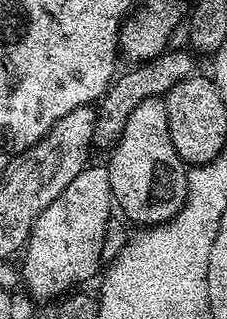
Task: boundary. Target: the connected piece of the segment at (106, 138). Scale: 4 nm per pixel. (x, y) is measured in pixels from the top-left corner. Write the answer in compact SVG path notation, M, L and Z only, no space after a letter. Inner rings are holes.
M167 50L156 58L131 67L134 68L131 72L126 72L123 76L121 73L111 83L110 87L106 89L105 94L102 96L102 99L97 101L96 104L98 117L96 118L94 142L99 149L101 147L103 150L113 148L124 130L124 122L128 122L128 114L132 114L132 110L136 110L136 106L141 100L149 96L162 96L177 80L183 80L184 78L195 75L196 68L194 68L193 60L195 57L189 51L186 52Z

